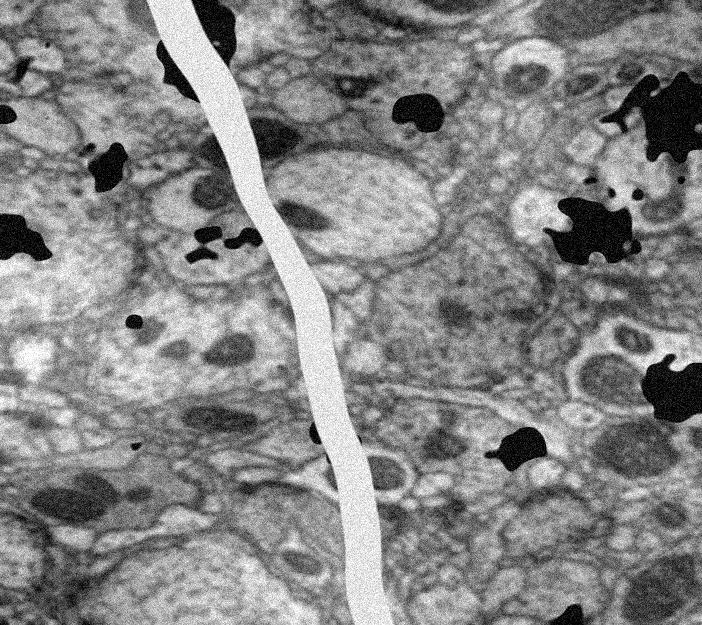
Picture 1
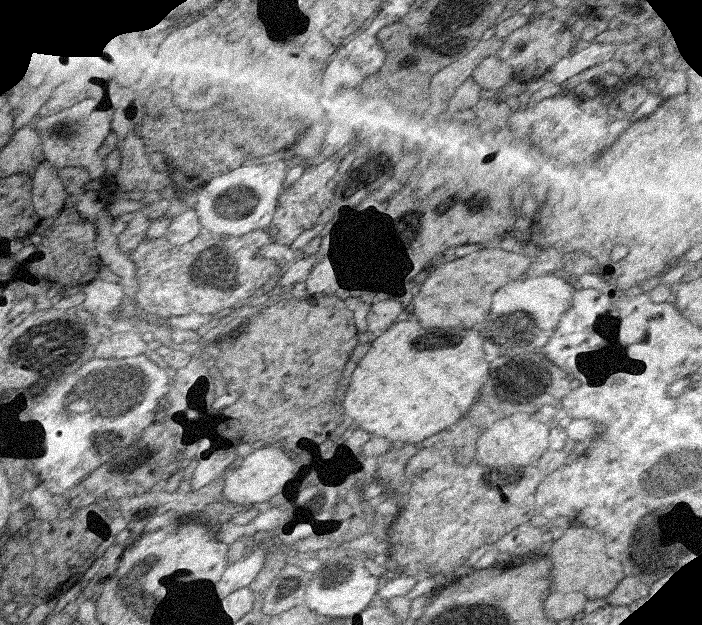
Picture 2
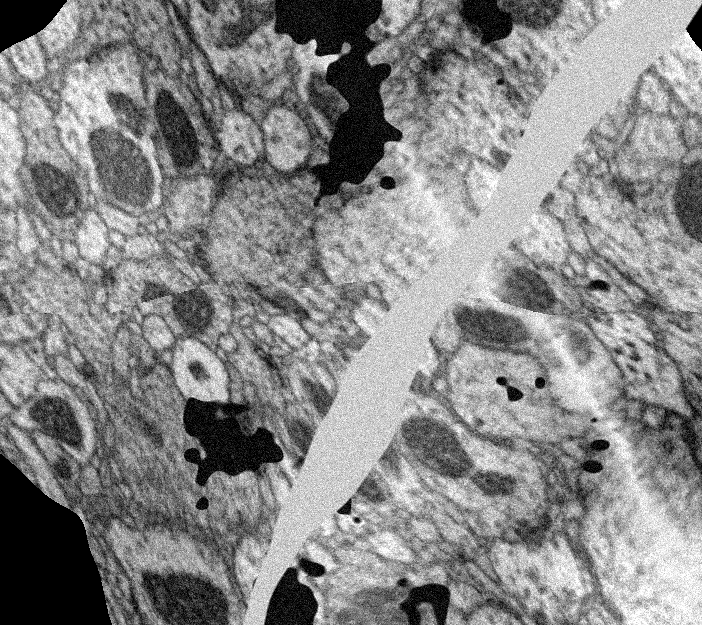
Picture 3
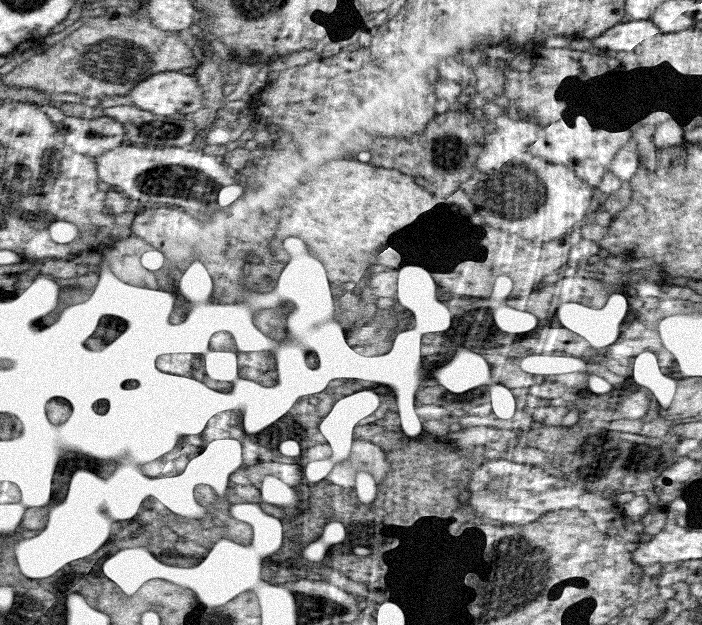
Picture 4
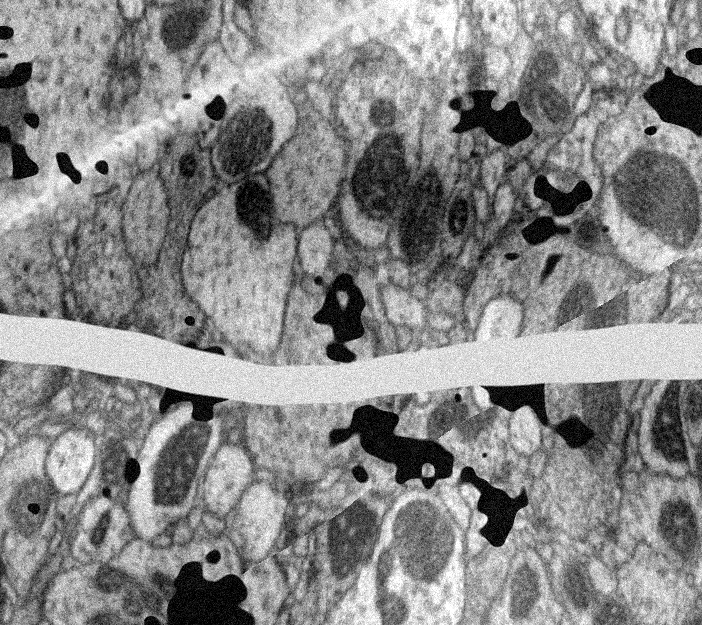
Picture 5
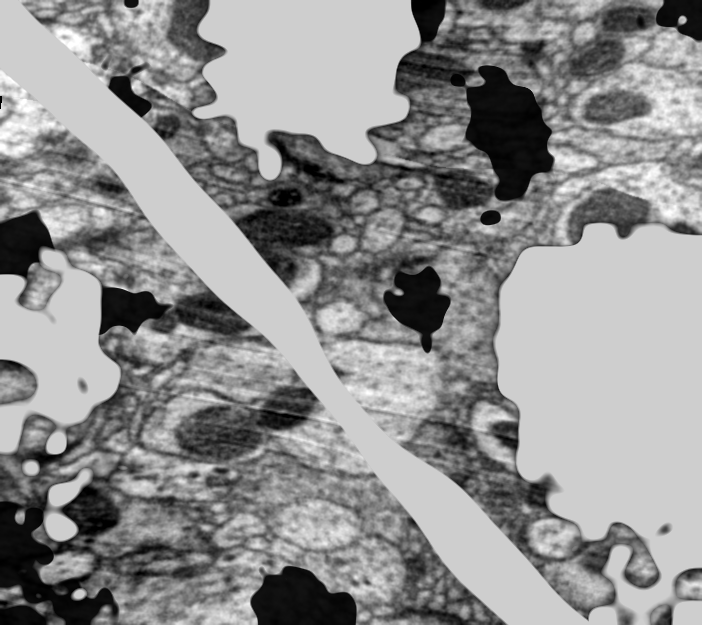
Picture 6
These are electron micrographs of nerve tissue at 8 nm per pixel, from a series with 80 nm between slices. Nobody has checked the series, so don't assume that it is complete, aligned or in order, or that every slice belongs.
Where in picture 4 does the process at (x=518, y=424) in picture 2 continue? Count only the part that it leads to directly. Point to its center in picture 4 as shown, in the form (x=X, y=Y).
(x=401, y=107)

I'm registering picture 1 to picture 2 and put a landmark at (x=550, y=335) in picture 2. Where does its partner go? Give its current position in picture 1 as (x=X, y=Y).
(x=187, y=174)

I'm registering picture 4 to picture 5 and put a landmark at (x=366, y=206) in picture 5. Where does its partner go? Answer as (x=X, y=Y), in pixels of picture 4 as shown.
(x=457, y=321)

